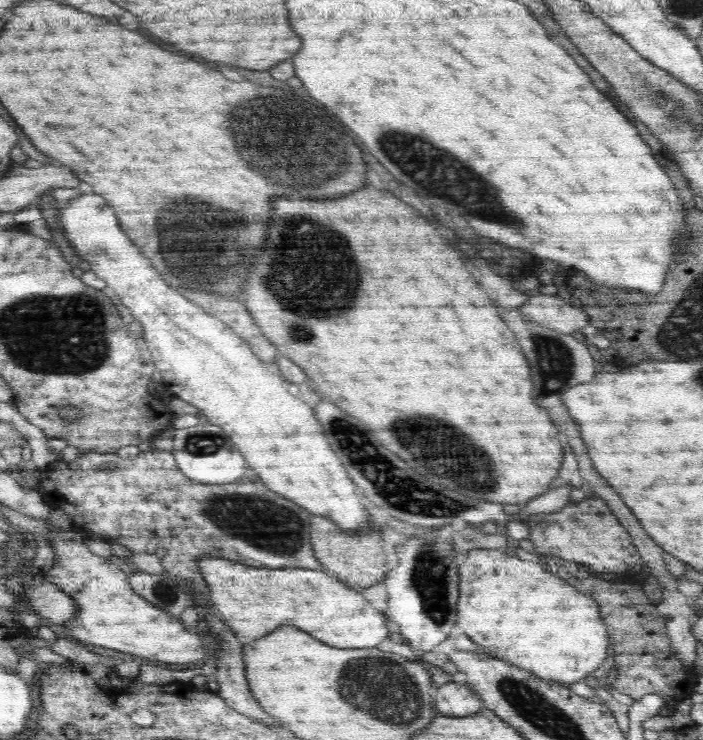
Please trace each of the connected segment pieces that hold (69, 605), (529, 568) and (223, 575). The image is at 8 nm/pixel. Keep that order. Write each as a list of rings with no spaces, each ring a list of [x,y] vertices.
[[[44,582],[40,586],[34,588],[25,588],[28,592],[26,600],[28,600],[28,608],[31,612],[36,612],[36,615],[42,618],[52,620],[54,624],[68,624],[72,618],[76,618],[78,614],[78,606],[76,602],[62,592],[58,586]]]
[[[478,548],[468,550],[464,556],[468,558],[460,560],[458,574],[458,624],[476,645],[488,650],[488,656],[502,659],[540,679],[568,686],[582,681],[601,667],[611,640],[606,620],[595,600],[578,592],[544,565],[521,560],[512,552],[502,554],[499,550]]]
[[[201,555],[198,557],[198,570],[208,585],[208,597],[212,599],[214,607],[222,613],[228,628],[232,628],[238,636],[248,636],[258,641],[258,638],[264,638],[276,629],[290,626],[294,629],[300,628],[310,636],[318,638],[320,642],[326,642],[328,646],[339,649],[374,648],[385,639],[389,640],[389,629],[386,626],[388,618],[384,616],[386,614],[375,610],[361,593],[328,572],[292,567],[256,568],[225,558]]]

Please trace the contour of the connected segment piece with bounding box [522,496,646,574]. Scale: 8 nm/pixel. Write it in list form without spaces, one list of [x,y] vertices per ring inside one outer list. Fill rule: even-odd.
[[[598,496],[586,498],[584,502],[572,500],[557,513],[534,515],[522,522],[530,529],[528,539],[533,542],[536,553],[581,563],[594,574],[600,572],[624,574],[630,570],[640,573],[646,563],[629,532]]]

